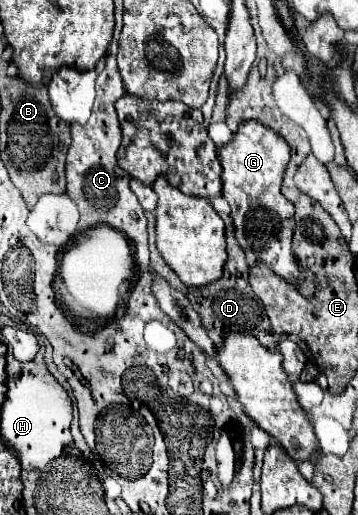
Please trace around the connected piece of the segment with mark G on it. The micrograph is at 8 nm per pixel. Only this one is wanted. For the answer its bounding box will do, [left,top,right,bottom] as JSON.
[218,121,314,297]

